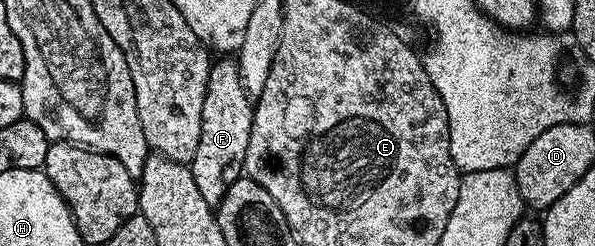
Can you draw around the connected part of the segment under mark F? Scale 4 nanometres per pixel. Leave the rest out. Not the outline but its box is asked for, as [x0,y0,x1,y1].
[189,56,254,208]

